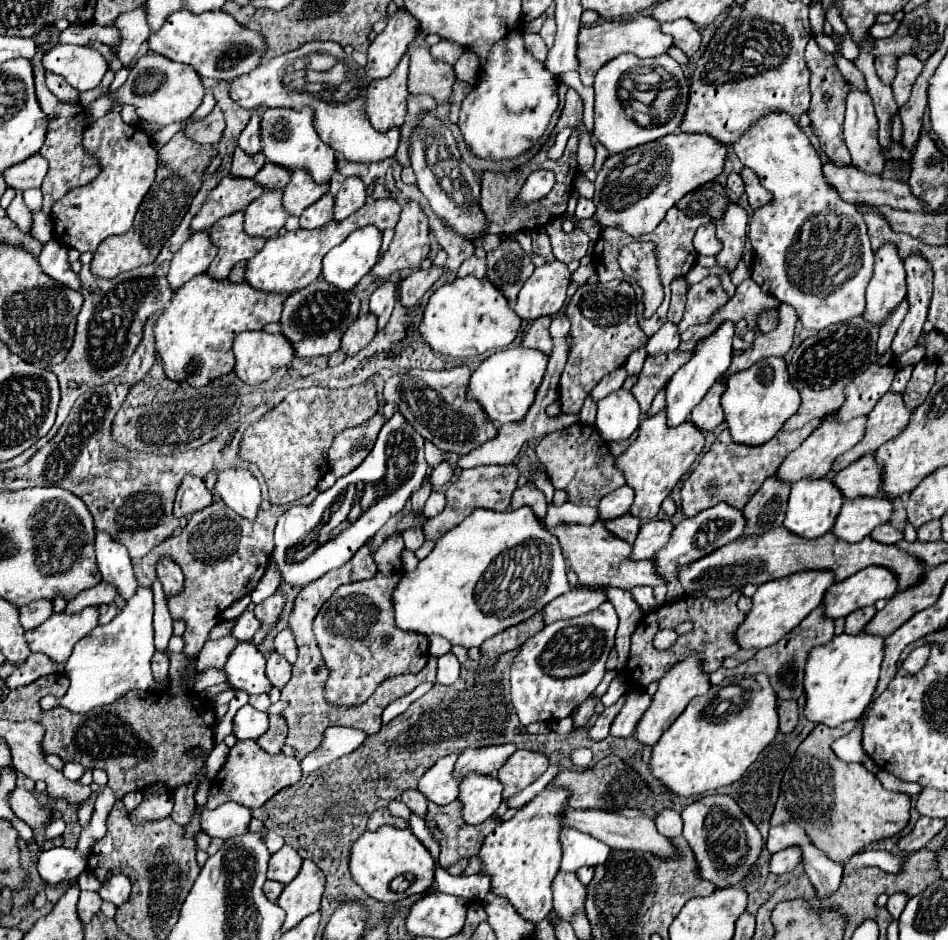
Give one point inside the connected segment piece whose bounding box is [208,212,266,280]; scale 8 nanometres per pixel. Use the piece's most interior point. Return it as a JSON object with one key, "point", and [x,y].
{"point":[228,235]}

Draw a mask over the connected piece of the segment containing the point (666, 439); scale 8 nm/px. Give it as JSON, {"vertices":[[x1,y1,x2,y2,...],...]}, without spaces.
{"vertices":[[664,410,644,420,640,424,638,438,628,446,624,454,616,458,616,466,618,470,622,468,626,486,634,490,634,502,630,506,630,514,640,520,652,520,660,512,660,504,664,502,664,498,670,496,676,482,688,472,688,468,700,454,702,446,704,446,704,434,696,426,684,422,676,428,668,428]]}

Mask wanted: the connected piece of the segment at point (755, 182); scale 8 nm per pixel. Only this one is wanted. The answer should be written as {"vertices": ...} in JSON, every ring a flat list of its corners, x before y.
{"vertices":[[744,168,744,172,742,172,742,180,744,180,744,184,746,184,746,196,748,196,750,208,756,210,756,208,760,208,760,206,772,202,770,192,760,184,758,176,756,176,750,168]]}

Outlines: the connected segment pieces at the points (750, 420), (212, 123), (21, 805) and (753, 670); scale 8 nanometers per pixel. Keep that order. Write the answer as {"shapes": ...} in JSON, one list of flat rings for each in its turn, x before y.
{"shapes":[[[764,358,750,366,748,370,736,372,726,380,726,390,722,394,722,410,726,414,730,436,736,444,760,446,766,444,784,426,784,422,798,410,800,394,790,384,788,368,784,358]],[[216,106,204,120,190,120,184,128,186,136,198,144,218,144,222,140,222,130,226,128,222,110]],[[16,788,10,794,10,806,12,806,14,814,32,828,32,832,36,836,36,844,38,844,38,848,42,852,44,844,46,844,46,832,44,832,44,828,52,820,52,810,44,808,38,802,38,798,32,792,24,790,24,788]],[[822,604,812,612,808,614,798,628,794,628,790,634,786,634,780,642,772,644,770,648,762,648,758,650,748,662,732,668,732,670,726,670,726,668,718,668,716,672,710,674,710,684,720,684,726,676,732,676,732,674,746,674,746,676,752,676,752,674,766,674,774,692,776,692,776,698,778,702,782,700,798,700,802,696,802,680,804,680,804,666,806,666,806,658,810,654,810,650,814,646,824,646,826,642,830,642,834,636,834,622,830,618,826,618,822,614]]]}

